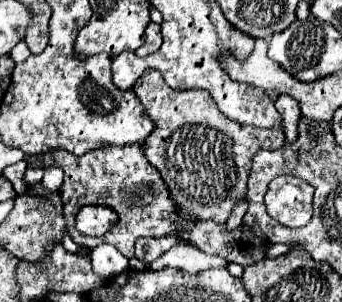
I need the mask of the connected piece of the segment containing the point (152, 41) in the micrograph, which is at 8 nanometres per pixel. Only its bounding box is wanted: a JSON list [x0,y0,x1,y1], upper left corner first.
[135,22,161,56]

